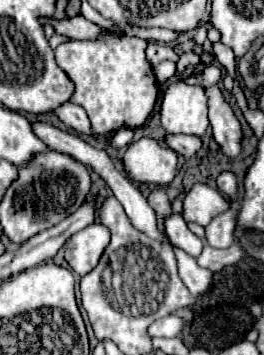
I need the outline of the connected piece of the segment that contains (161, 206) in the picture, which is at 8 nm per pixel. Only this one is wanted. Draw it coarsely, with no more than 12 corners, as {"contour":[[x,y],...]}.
{"contour":[[153,190],[147,196],[155,208],[159,226],[171,212],[171,202],[161,190]]}

